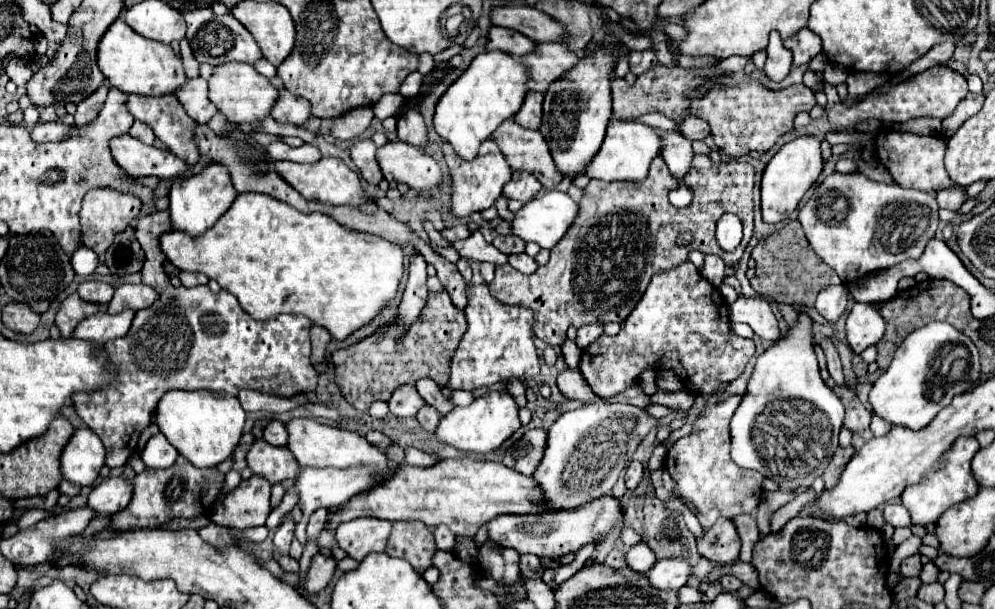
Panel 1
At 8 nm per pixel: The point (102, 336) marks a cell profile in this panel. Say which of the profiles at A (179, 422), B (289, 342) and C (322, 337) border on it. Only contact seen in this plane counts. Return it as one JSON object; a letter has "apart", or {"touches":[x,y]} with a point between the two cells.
{"A":"apart","B":{"touches":[125,333]},"C":"apart"}

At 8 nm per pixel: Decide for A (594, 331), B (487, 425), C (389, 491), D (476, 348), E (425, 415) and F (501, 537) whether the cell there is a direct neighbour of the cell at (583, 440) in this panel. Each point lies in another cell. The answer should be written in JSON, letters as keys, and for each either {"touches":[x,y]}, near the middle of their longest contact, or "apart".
{"A":"apart","B":"apart","C":{"touches":[536,486]},"D":"apart","E":"apart","F":{"touches":[582,504]}}

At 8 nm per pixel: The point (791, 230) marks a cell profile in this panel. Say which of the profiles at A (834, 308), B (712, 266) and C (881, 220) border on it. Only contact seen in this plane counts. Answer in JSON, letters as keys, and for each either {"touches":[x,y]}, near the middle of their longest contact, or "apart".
{"A":{"touches":[824,288]},"B":"apart","C":{"touches":[816,253]}}

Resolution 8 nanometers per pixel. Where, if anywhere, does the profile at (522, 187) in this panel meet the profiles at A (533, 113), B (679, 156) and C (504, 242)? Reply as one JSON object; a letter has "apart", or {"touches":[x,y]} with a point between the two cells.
{"A":"apart","B":"apart","C":"apart"}

